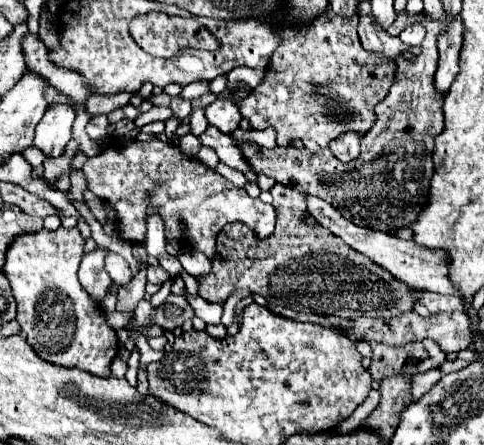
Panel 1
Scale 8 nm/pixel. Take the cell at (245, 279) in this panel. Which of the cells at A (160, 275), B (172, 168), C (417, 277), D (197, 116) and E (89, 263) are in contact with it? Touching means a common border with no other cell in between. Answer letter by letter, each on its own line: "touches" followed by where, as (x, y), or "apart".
A: apart
B: touches (249, 228)
C: touches (366, 256)
D: apart
E: apart

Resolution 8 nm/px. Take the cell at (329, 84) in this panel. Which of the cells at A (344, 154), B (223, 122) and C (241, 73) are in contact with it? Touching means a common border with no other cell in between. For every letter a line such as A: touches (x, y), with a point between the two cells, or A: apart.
A: touches (341, 133)
B: touches (239, 109)
C: touches (261, 81)

